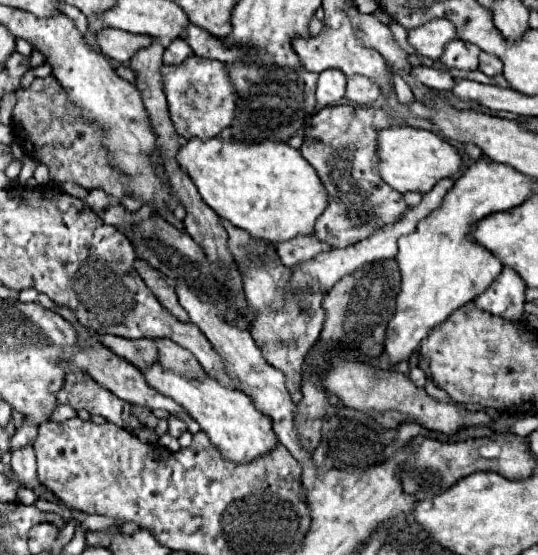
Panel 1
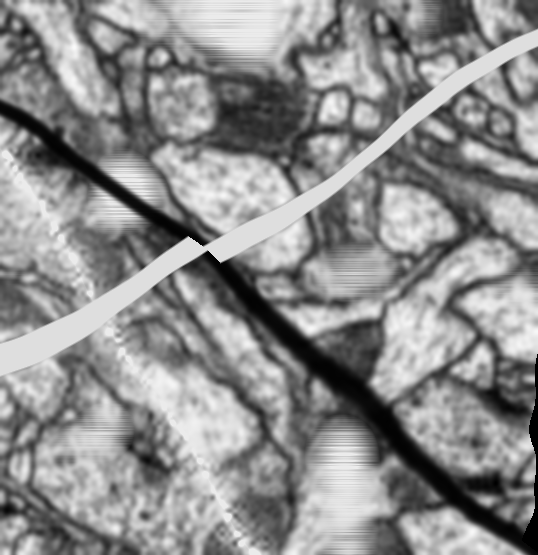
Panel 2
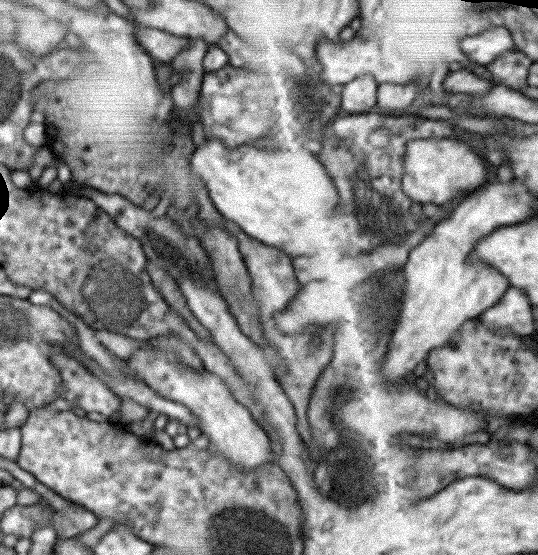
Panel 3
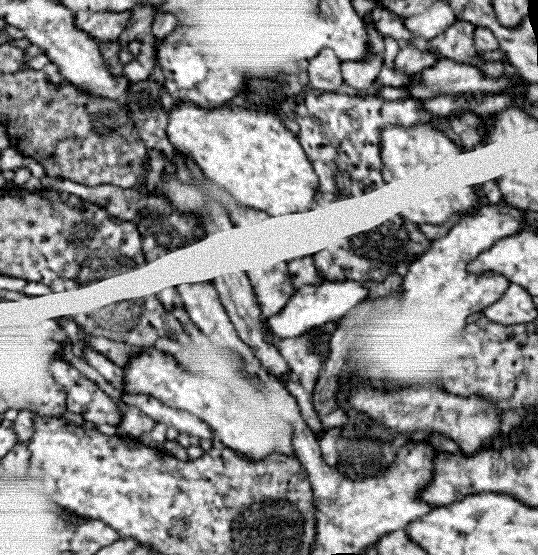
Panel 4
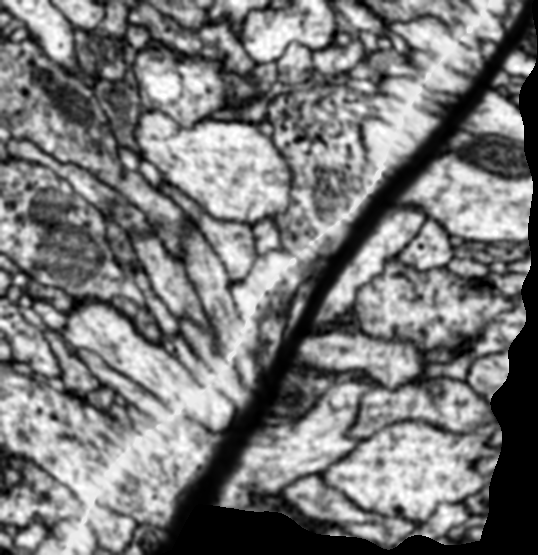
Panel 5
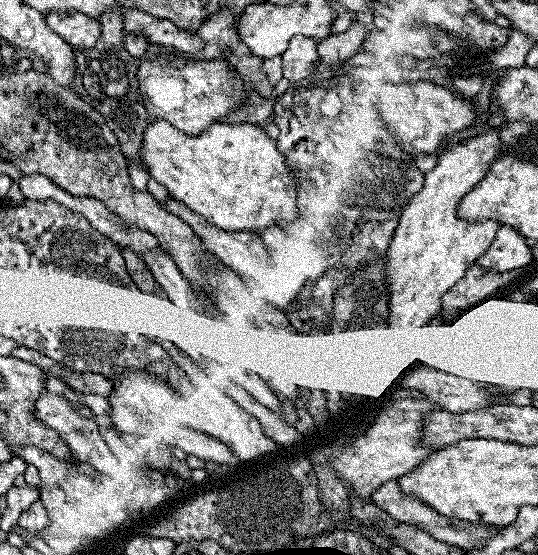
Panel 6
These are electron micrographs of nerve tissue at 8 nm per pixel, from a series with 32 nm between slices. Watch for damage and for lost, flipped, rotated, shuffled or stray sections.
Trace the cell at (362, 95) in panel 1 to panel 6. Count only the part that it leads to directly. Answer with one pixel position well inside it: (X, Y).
(336, 49)

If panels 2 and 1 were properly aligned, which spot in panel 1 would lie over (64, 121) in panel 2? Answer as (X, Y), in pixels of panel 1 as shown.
(84, 125)

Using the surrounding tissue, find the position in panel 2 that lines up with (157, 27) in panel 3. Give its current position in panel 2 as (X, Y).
(101, 17)

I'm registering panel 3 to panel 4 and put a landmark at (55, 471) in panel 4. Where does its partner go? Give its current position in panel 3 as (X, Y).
(45, 453)

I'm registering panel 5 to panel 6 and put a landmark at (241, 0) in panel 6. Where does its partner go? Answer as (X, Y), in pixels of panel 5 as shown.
(244, 3)

